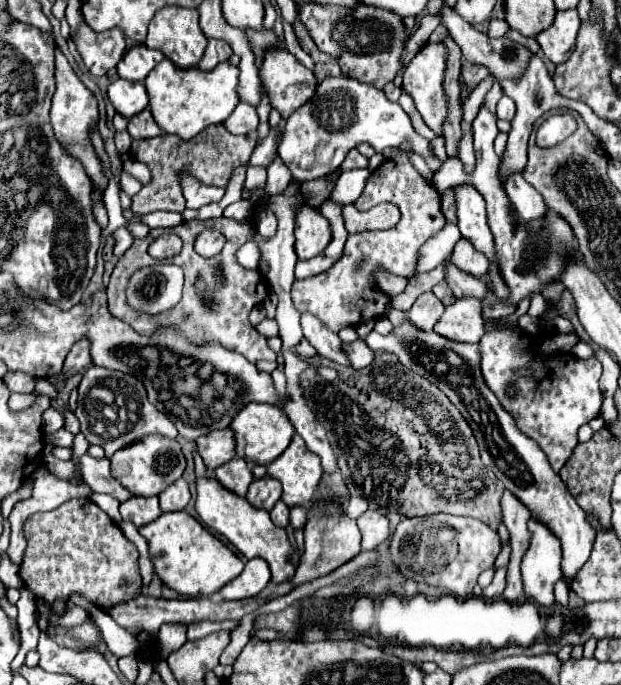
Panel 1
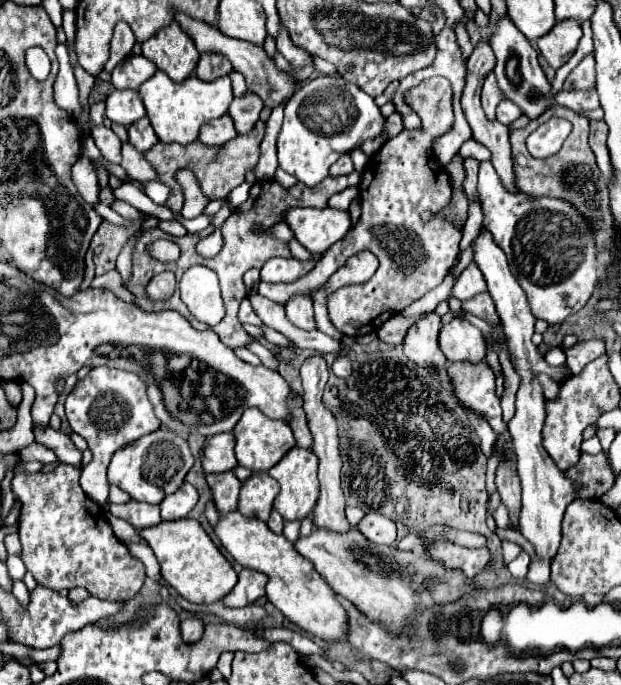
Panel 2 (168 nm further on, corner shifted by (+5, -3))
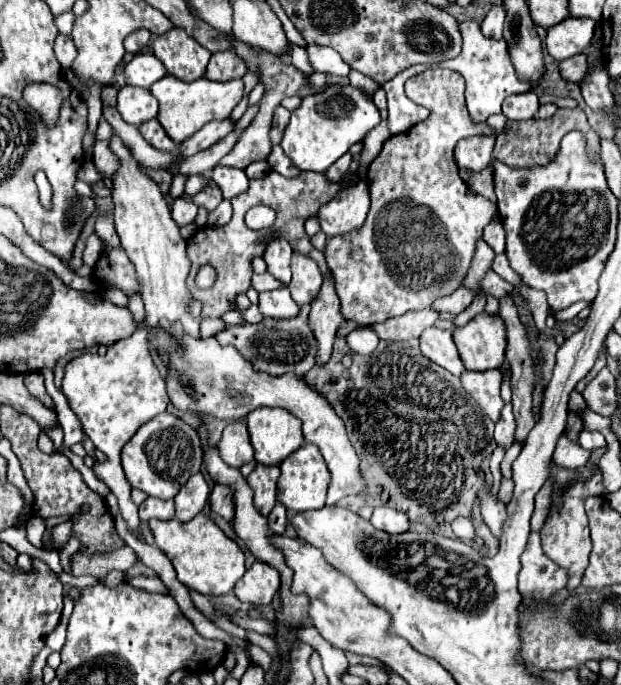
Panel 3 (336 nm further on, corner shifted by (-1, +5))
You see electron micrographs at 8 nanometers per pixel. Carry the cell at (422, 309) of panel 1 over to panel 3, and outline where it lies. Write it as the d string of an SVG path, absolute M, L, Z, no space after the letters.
M427 329L421 335L421 353L431 359L433 363L445 367L453 375L461 375L465 371L465 365L457 353L457 347L453 343L453 333L451 331L441 331L441 329Z

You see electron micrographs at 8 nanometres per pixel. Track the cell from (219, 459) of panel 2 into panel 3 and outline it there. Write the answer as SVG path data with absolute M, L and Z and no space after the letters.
M245 421L229 423L223 431L221 441L217 443L217 449L223 457L223 461L231 467L241 467L241 465L253 461L253 447L249 441Z

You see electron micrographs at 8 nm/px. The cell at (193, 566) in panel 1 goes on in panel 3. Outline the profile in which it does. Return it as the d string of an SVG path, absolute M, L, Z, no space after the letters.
M197 515L187 523L181 523L177 519L171 521L151 519L149 527L155 535L157 547L171 559L177 571L177 579L189 589L217 597L233 591L235 583L243 577L245 573L243 549L233 539L229 539L207 515Z

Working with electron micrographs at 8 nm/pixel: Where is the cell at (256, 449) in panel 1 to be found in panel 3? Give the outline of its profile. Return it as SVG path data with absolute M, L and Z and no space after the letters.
M259 407L251 411L247 425L255 461L263 465L279 465L305 443L301 421L281 407Z

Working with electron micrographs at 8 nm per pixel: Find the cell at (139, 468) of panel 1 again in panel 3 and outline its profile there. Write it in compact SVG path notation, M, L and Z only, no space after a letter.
M171 413L157 415L155 419L145 423L131 437L131 443L127 443L121 455L121 465L127 475L127 481L133 487L145 491L147 495L159 499L173 499L187 483L187 479L201 469L201 461L203 451L197 431Z

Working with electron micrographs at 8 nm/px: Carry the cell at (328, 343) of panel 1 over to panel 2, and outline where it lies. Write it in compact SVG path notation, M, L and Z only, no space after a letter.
M305 297L291 299L291 301L285 305L285 311L287 311L287 319L289 319L295 327L305 329L305 331L317 329L315 319L313 319L313 301L311 301L311 299L305 299Z

